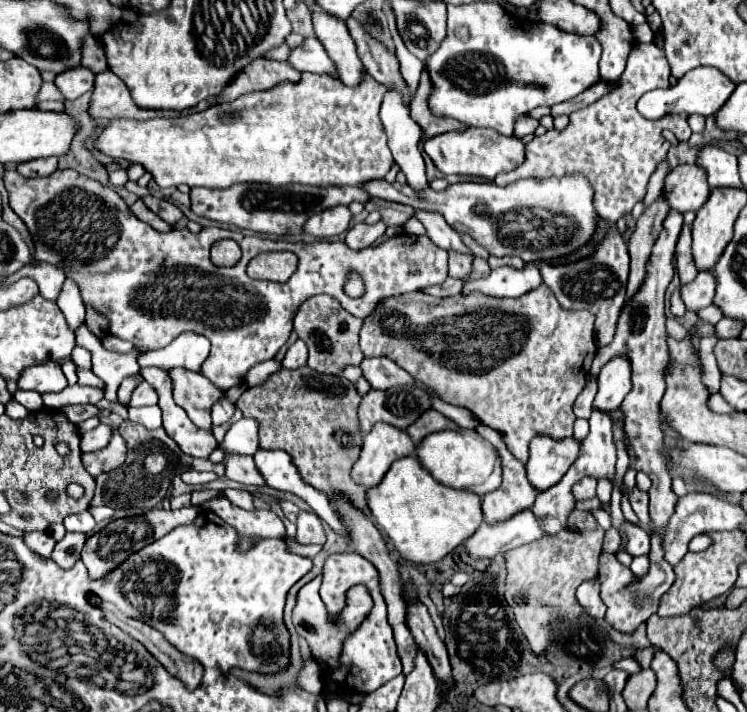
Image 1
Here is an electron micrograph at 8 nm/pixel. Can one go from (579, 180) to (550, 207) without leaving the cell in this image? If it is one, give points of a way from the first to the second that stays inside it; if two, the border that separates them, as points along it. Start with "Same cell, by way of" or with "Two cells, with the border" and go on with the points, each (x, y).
Same cell, by way of (567, 201)

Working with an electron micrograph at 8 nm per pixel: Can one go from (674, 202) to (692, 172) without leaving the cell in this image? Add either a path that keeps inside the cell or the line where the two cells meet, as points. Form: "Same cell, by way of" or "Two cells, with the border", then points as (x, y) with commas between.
Same cell, by way of (682, 201)

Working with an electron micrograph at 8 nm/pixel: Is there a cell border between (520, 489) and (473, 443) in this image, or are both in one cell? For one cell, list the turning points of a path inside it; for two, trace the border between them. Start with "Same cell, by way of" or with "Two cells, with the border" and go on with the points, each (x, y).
Two cells, with the border (476, 430), (485, 440), (488, 440), (495, 446), (502, 460), (501, 487), (482, 497)

